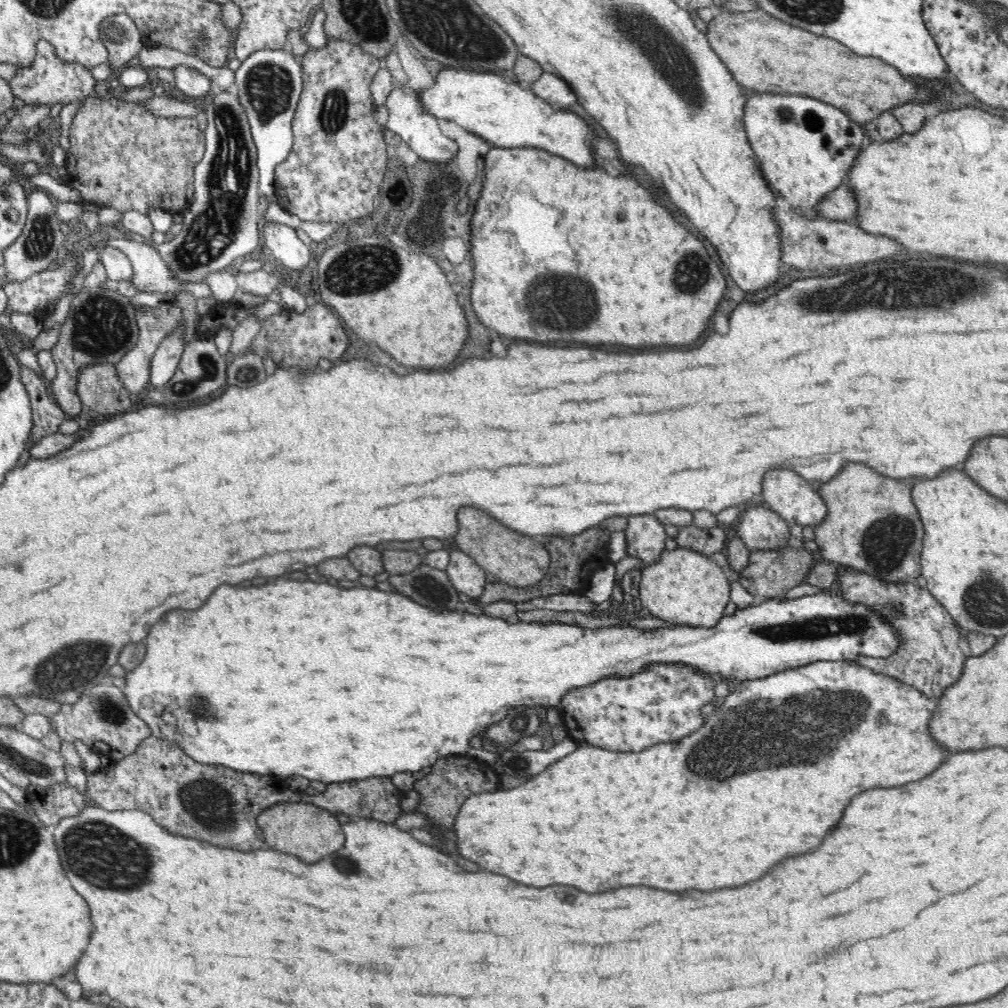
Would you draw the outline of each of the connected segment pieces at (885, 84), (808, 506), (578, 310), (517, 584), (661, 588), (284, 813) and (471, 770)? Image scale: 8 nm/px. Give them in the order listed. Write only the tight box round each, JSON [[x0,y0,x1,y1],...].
[[710,10,936,128],[762,468,828,528],[472,146,726,346],[454,508,550,588],[640,548,732,626],[256,800,342,862],[416,754,500,830]]

